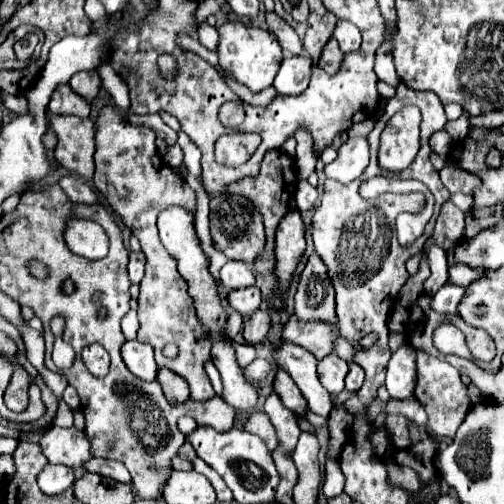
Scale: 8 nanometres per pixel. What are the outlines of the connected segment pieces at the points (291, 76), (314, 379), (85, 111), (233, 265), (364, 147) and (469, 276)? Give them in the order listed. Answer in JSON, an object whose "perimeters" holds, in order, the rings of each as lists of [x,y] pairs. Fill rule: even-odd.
{"perimeters":[[[[296,55],[282,61],[280,71],[274,79],[274,87],[282,95],[298,95],[306,91],[310,81],[310,57],[308,55]]],[[[282,343],[276,351],[274,351],[274,359],[278,363],[278,367],[282,365],[294,379],[294,383],[298,385],[298,389],[302,391],[308,409],[312,413],[318,413],[322,417],[328,417],[330,409],[332,409],[332,397],[328,391],[324,391],[318,375],[316,375],[316,357],[292,343]]],[[[58,85],[52,93],[48,111],[54,115],[76,115],[80,119],[86,119],[90,115],[90,105],[86,99],[76,95],[68,85]]],[[[228,261],[222,269],[220,269],[220,281],[226,289],[242,289],[242,287],[250,287],[254,285],[254,275],[250,271],[250,267],[242,261]]],[[[364,137],[348,139],[340,149],[334,163],[324,167],[326,177],[336,179],[340,183],[350,183],[362,175],[368,165],[368,141]]],[[[450,265],[450,269],[448,269],[448,273],[450,273],[450,277],[448,277],[448,281],[454,281],[454,283],[460,283],[460,285],[464,285],[464,287],[468,287],[470,283],[474,283],[476,279],[480,279],[480,277],[484,277],[484,269],[470,269],[470,267],[466,267],[466,265]]]]}

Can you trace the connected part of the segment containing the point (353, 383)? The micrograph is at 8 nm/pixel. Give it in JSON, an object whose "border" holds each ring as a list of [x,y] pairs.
{"border":[[[350,363],[350,371],[346,375],[346,391],[358,391],[362,387],[362,381],[364,381],[364,371],[360,365],[356,363]]]}

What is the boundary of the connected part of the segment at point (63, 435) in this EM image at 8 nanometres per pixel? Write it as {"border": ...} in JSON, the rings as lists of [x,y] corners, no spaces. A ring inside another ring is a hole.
{"border":[[[52,427],[48,433],[44,433],[40,445],[48,463],[62,463],[72,469],[80,469],[80,463],[92,457],[84,433],[74,427]]]}

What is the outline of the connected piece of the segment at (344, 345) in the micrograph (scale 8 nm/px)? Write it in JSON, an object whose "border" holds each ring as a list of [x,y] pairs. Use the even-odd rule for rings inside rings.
{"border":[[[338,337],[338,339],[336,339],[336,347],[334,347],[334,353],[336,353],[338,357],[342,357],[344,361],[352,361],[354,349],[352,349],[352,345],[350,345],[346,339]]]}

